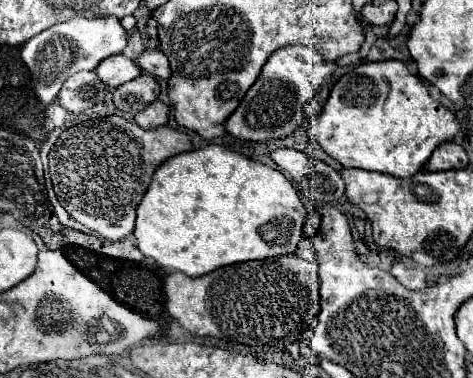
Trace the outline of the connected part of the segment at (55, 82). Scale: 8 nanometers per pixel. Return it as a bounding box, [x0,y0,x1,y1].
[20,16,128,104]

